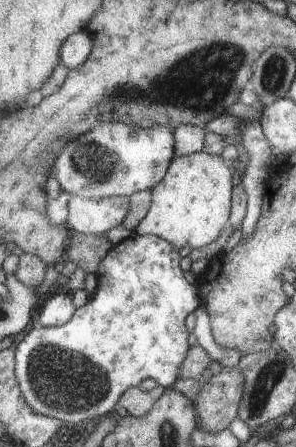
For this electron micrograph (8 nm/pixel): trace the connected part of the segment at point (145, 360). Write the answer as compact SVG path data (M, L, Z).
M134 233L125 241L114 245L110 253L107 253L105 260L99 265L96 273L97 288L92 294L92 298L86 305L76 309L70 321L61 326L29 328L26 333L18 338L17 375L19 386L26 397L27 405L31 405L31 409L39 413L39 415L49 416L65 424L70 424L75 429L75 423L81 423L85 419L95 419L95 417L111 413L111 409L119 403L123 393L126 393L127 389L131 387L138 386L145 379L154 379L158 385L166 389L171 388L171 385L179 378L179 369L182 368L183 361L186 361L187 349L189 349L189 343L187 343L189 333L185 329L185 317L191 311L195 311L199 307L199 303L201 303L201 297L197 295L197 289L185 281L185 275L183 275L183 271L179 267L179 259L181 257L179 257L179 251L175 249L175 245L153 235L138 235Z

